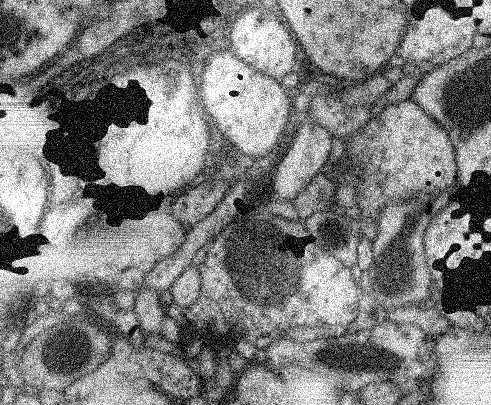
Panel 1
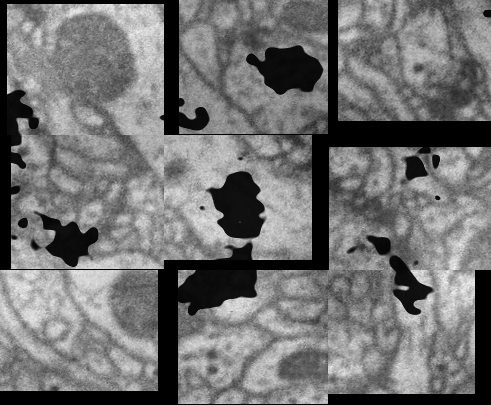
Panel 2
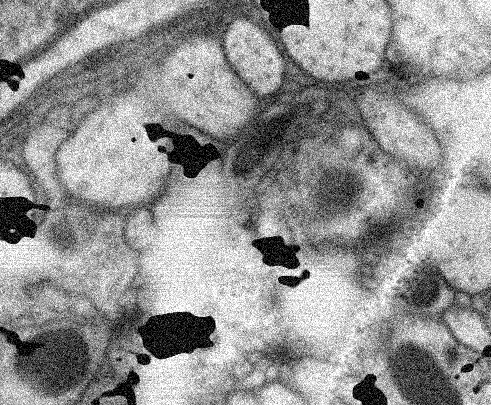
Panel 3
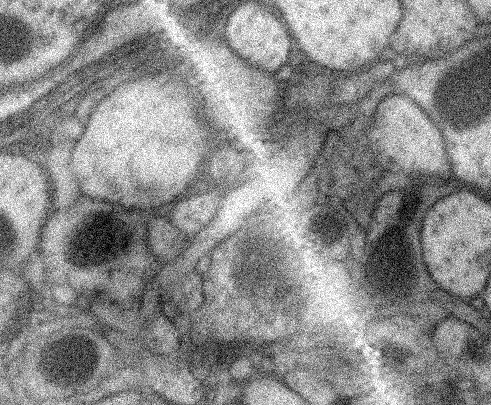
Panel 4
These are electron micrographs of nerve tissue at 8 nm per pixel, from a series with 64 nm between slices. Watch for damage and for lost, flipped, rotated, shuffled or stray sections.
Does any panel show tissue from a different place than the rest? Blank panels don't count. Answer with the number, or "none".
2

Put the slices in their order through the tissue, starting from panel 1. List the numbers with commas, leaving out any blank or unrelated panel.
1, 4, 3

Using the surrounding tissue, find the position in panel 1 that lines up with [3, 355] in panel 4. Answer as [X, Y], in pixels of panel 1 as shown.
[0, 348]

